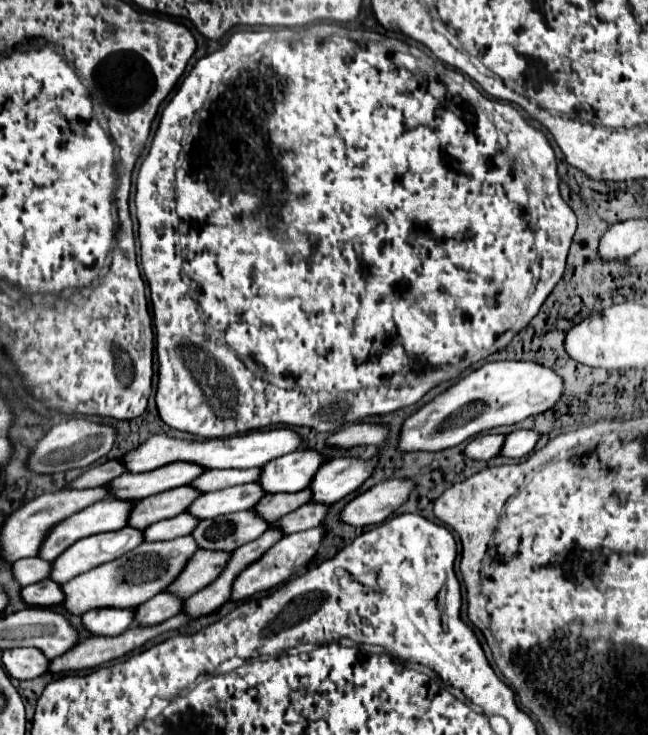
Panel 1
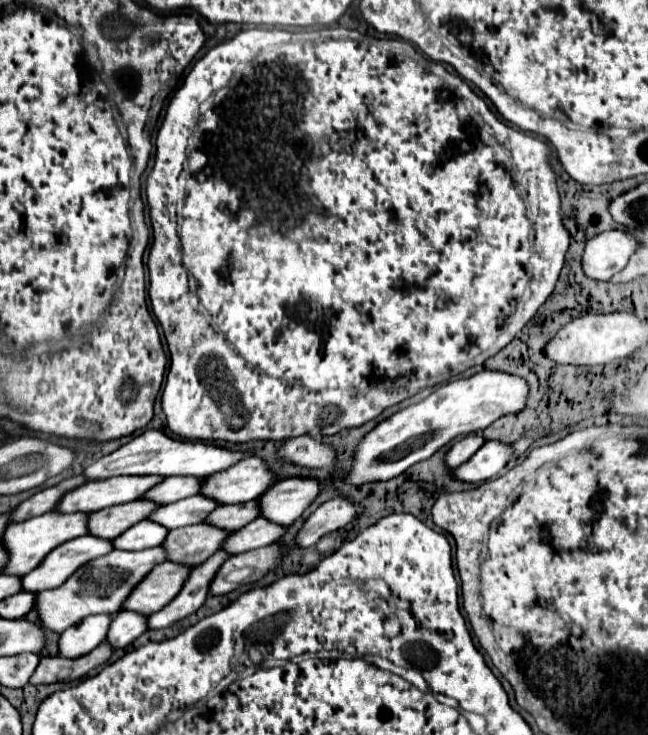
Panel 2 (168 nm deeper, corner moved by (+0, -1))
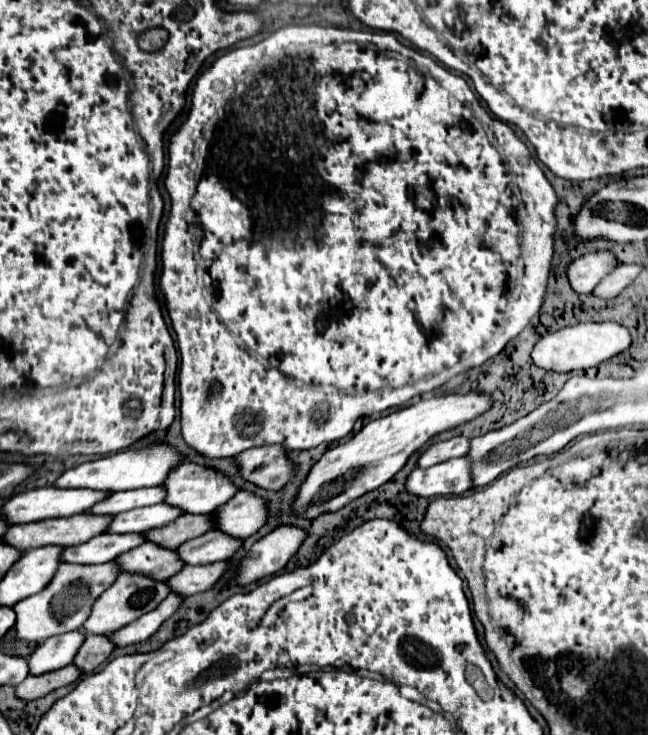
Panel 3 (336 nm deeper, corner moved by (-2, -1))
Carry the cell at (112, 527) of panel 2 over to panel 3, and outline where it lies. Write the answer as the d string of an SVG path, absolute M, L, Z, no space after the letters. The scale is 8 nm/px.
M77 514L77 516L67 516L67 518L49 518L49 520L39 520L39 522L29 522L29 524L17 524L15 528L7 528L5 536L1 540L5 540L5 544L17 548L19 552L27 552L33 548L41 548L41 546L77 546L83 544L87 540L91 540L93 536L99 536L105 532L105 528L109 526L109 520L113 520L113 516L89 516L89 514Z

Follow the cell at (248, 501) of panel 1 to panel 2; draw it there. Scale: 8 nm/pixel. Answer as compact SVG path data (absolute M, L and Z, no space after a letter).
M197 494L197 496L191 496L191 498L177 500L173 504L165 504L165 508L157 508L151 514L151 520L157 522L157 524L163 524L169 530L173 530L173 528L203 522L219 506L223 506L223 504Z

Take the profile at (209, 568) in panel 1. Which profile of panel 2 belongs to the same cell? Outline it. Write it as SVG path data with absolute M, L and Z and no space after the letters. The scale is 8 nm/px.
M173 562L159 564L137 584L133 594L123 604L123 610L133 610L145 616L159 612L179 594L179 588L183 588L183 580L191 568L193 566Z

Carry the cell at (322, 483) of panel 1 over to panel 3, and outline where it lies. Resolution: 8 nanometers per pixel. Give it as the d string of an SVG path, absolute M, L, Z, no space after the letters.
M237 492L233 500L213 512L213 528L233 538L247 538L265 524L265 500L251 492Z

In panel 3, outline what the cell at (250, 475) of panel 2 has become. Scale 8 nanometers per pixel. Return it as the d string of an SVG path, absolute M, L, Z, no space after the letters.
M183 462L177 468L173 468L173 472L169 472L169 476L165 478L163 488L167 492L165 504L179 508L183 514L213 512L217 506L225 504L237 492L237 486L233 486L233 482L227 476L223 476L221 472L217 472L213 468L199 466L199 464L191 464L191 462Z

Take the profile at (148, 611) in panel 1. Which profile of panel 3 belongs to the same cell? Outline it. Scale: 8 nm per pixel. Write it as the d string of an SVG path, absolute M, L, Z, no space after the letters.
M89 634L85 638L85 644L81 644L77 656L73 658L73 664L81 668L81 672L89 674L93 672L101 662L107 660L107 656L113 652L113 644L107 640L107 636L93 636Z

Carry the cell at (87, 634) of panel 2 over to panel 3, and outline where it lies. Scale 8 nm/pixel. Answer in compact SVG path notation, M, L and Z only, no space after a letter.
M81 630L67 632L67 634L53 636L53 638L45 640L27 658L29 660L29 674L39 676L41 672L57 670L57 668L63 668L63 666L71 664L79 646L83 644L83 640L85 640L85 634Z

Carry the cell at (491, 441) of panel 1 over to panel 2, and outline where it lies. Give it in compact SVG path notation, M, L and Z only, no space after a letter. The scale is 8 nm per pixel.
M469 434L469 436L461 438L461 440L455 442L453 448L447 452L445 464L447 464L449 468L457 468L459 464L465 464L465 462L477 452L477 448L483 446L483 442L485 442L485 438L483 438L483 436L477 436L477 434Z

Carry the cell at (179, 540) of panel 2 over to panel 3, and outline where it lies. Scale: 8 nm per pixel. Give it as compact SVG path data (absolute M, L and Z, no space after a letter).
M151 542L141 544L129 552L123 552L121 556L117 556L117 564L121 564L121 574L141 574L141 576L149 576L153 580L165 580L185 566L173 550L159 548L157 544L151 544Z

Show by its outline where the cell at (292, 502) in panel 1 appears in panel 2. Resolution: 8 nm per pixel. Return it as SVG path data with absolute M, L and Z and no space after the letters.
M257 500L233 504L233 506L221 506L221 508L213 510L205 522L219 526L219 528L235 530L235 528L243 528L243 524L249 524L255 518L259 518L259 502Z

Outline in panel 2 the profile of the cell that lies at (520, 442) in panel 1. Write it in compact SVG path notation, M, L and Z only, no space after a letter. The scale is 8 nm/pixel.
M491 440L485 442L483 448L479 448L479 452L471 460L461 464L459 468L453 468L451 472L457 480L475 484L495 478L501 472L501 468L505 468L513 460L515 460L515 450L511 448L511 444Z

